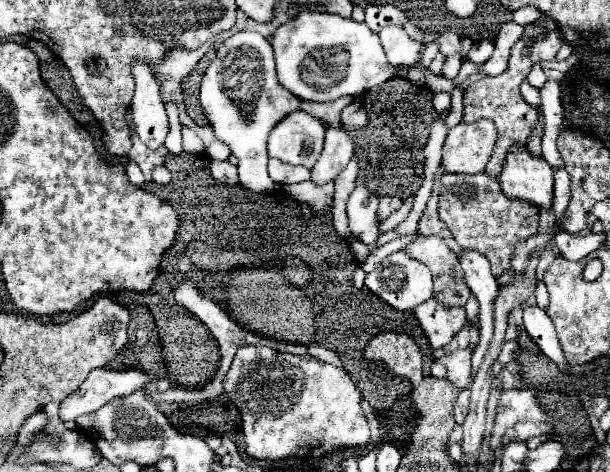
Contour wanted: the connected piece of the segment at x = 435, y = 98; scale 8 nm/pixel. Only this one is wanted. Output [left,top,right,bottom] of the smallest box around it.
[432,92,450,116]

